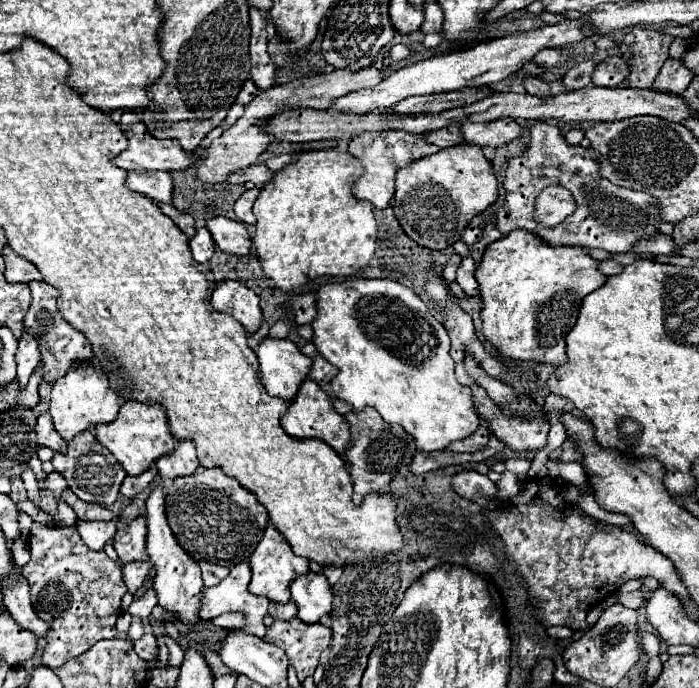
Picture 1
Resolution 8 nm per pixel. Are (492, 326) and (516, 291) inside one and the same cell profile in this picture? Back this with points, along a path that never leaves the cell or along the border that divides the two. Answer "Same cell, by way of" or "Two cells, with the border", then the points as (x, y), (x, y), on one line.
Same cell, by way of (494, 331), (501, 333), (521, 306)

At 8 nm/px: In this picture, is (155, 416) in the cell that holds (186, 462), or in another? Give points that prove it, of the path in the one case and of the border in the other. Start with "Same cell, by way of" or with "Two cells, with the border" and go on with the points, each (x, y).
Two cells, with the border (154, 466), (155, 463), (162, 456), (169, 455), (170, 452), (174, 451), (177, 441)

